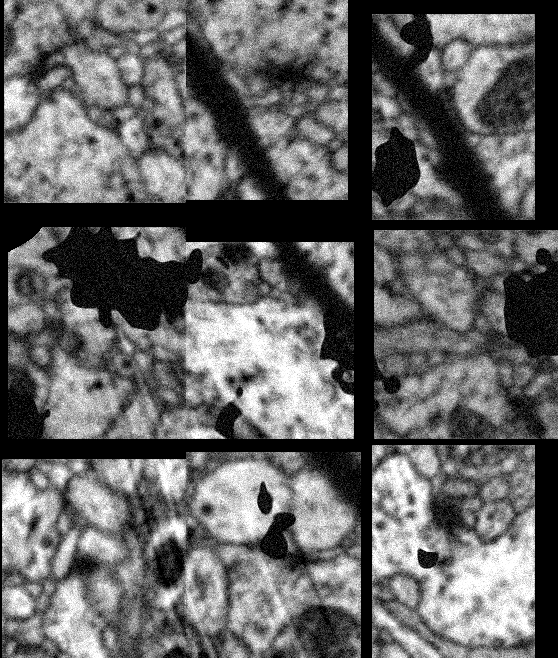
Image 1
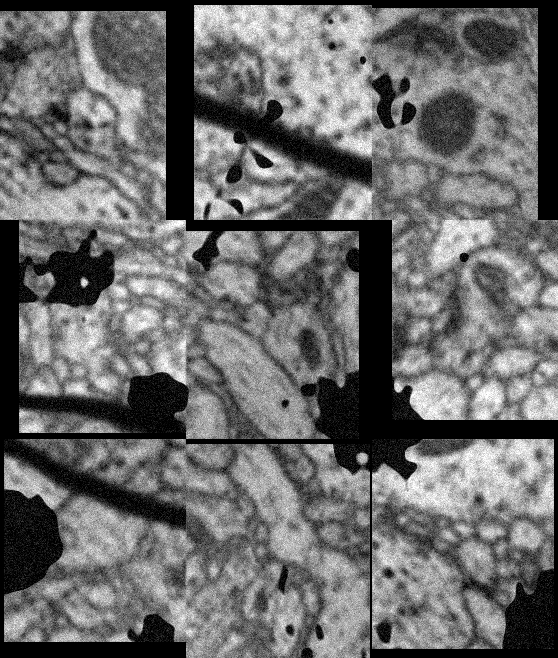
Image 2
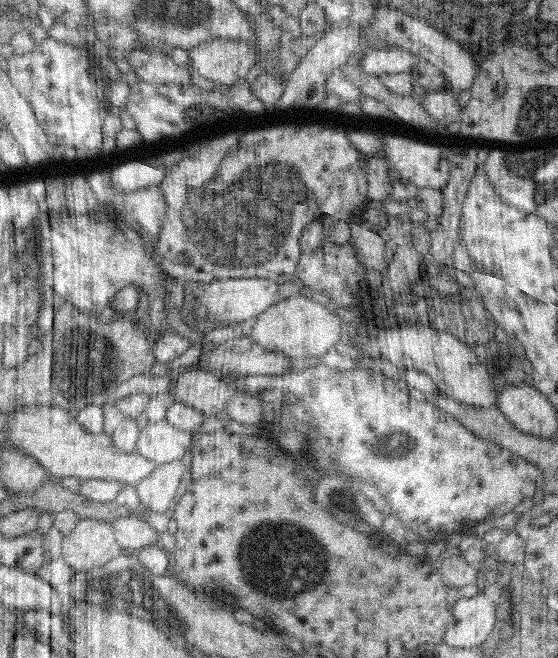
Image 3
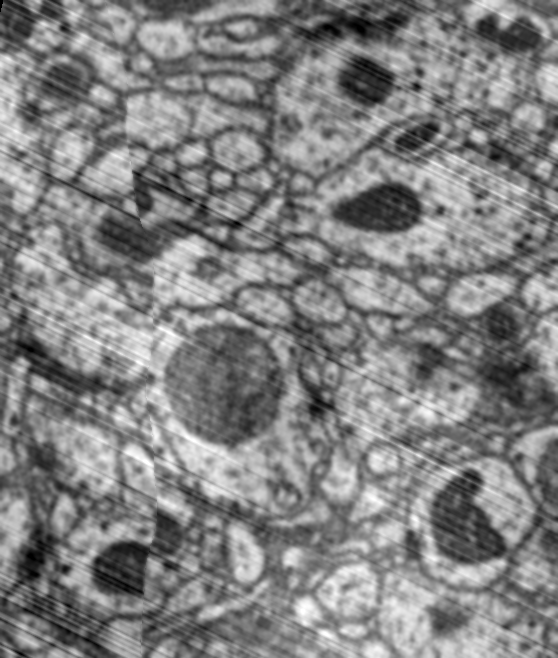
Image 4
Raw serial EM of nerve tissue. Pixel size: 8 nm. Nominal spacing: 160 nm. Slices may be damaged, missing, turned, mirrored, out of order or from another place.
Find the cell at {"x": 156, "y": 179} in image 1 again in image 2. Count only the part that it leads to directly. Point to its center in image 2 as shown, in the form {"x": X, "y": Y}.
{"x": 480, "y": 192}

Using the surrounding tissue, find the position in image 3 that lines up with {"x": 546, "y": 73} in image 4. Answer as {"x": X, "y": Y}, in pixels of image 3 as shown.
{"x": 463, "y": 623}

